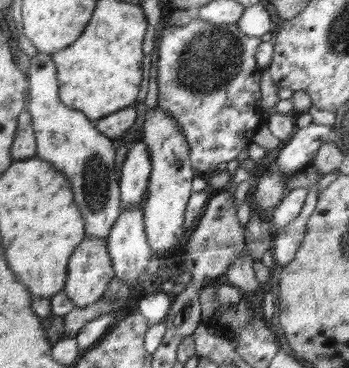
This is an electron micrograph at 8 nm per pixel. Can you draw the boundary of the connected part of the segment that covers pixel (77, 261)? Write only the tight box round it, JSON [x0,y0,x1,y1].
[67,238,114,307]

